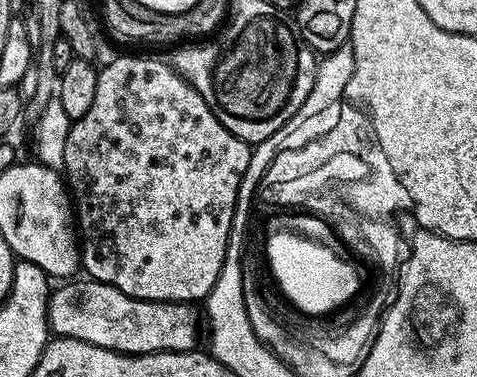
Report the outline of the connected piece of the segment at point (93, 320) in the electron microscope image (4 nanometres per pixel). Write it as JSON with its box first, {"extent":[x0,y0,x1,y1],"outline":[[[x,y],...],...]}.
{"extent":[47,277,196,357],"outline":[[[90,277],[82,278],[64,282],[64,287],[56,286],[50,292],[47,325],[56,336],[80,339],[98,347],[107,347],[116,353],[130,353],[135,357],[156,351],[196,350],[195,311],[190,302],[134,299],[113,285]]]}

